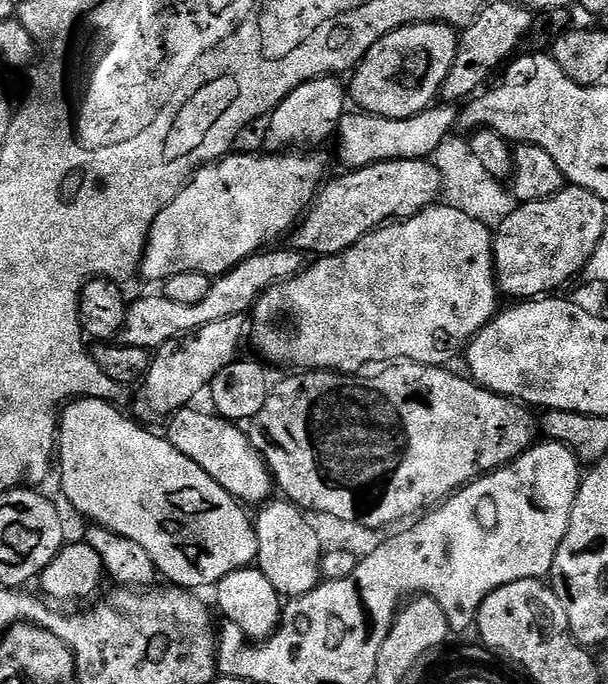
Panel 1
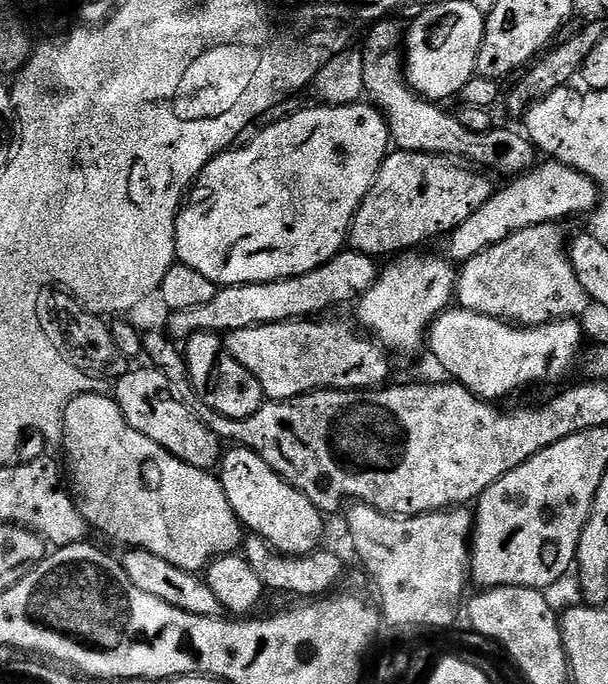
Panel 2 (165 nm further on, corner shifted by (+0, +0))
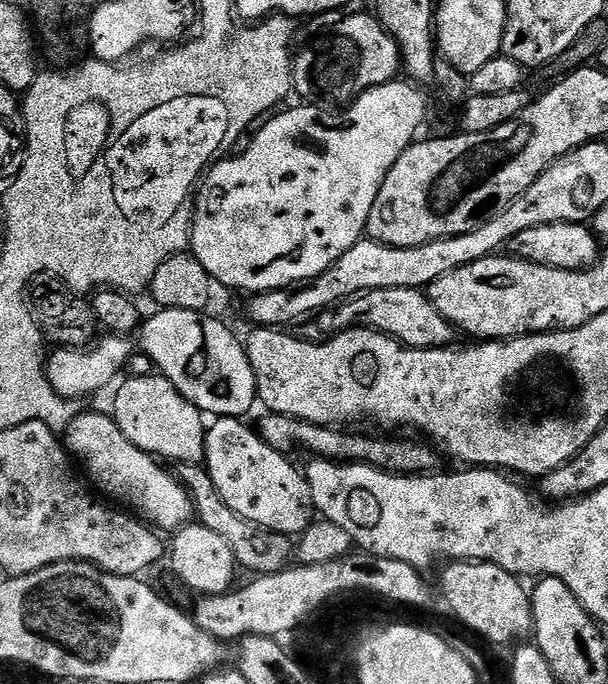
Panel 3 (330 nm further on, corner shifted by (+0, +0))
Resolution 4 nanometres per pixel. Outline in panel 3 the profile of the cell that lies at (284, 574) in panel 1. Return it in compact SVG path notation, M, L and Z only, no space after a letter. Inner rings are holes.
M235 416L213 419L204 434L202 463L218 494L222 494L222 502L226 502L234 514L242 514L242 518L271 532L299 537L314 523L307 475L301 469L299 472L285 453L267 444L255 427L247 428L244 423Z

